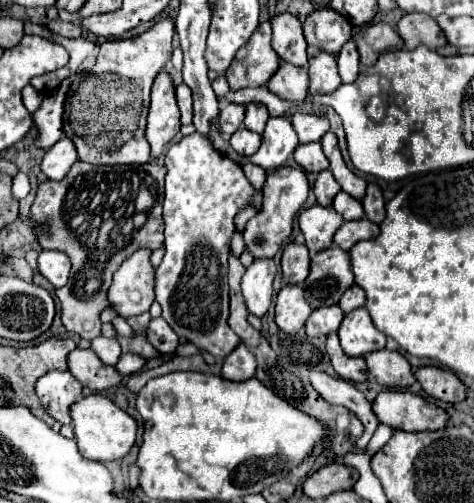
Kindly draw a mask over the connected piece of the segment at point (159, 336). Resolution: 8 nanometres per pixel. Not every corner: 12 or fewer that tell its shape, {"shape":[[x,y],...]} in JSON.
{"shape":[[152,318],[146,340],[160,354],[172,354],[178,346],[174,330],[164,318]]}

